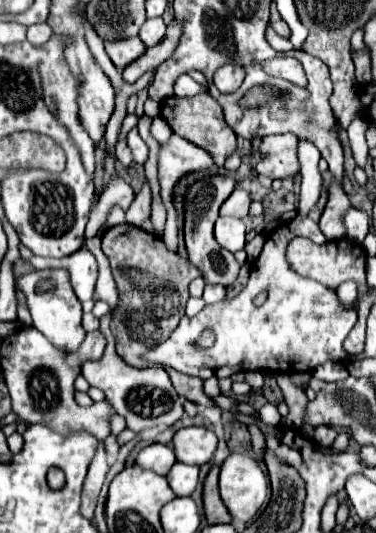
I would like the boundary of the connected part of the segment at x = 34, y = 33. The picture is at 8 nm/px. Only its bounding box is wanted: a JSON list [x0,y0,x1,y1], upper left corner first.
[28,22,52,46]

